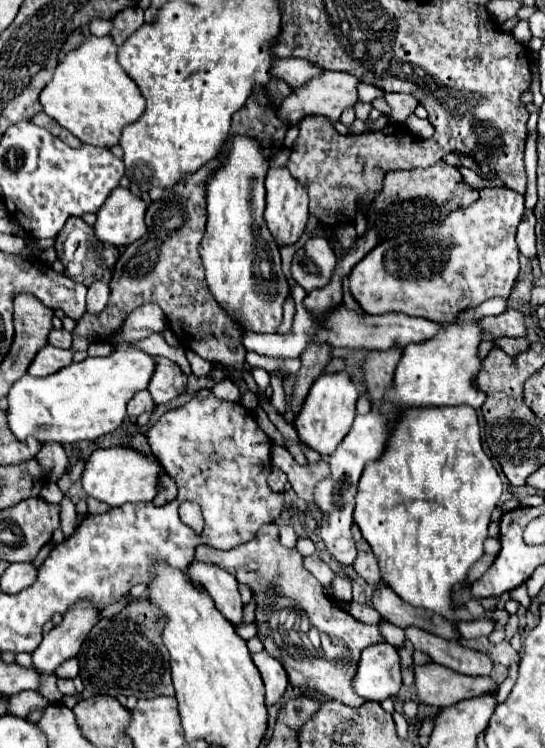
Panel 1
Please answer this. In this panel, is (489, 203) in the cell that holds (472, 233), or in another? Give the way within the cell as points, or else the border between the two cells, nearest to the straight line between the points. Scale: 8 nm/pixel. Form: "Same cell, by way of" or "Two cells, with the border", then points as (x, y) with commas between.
Same cell, by way of (480, 219)

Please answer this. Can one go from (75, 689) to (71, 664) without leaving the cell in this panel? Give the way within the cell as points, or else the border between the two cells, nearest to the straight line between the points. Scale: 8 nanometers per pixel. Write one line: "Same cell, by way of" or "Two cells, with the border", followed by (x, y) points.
Two cells, with the border (59, 678), (67, 679), (79, 676)

